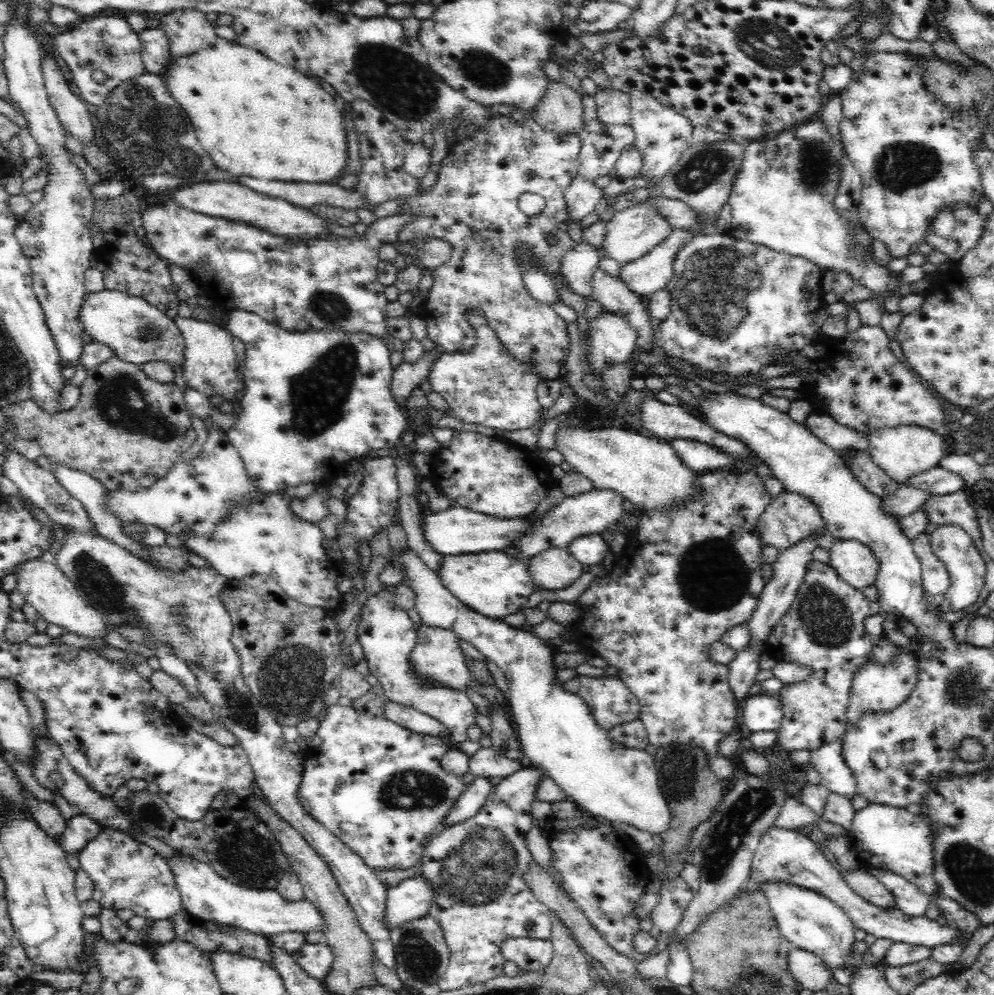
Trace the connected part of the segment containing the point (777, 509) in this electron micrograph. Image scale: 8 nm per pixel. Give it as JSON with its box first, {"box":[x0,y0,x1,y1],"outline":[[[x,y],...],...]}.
{"box":[757,490,825,550],"outline":[[[784,490],[776,499],[771,499],[766,510],[759,516],[757,530],[763,545],[783,550],[802,542],[802,539],[808,538],[814,533],[822,533],[825,530],[825,522],[819,514],[817,506],[809,498]]]}

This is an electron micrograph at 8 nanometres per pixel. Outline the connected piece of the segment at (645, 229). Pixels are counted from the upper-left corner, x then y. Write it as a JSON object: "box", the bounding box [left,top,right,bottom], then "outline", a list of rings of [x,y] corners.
{"box":[602,206,671,265],"outline":[[[651,206],[628,208],[628,210],[618,212],[610,221],[606,222],[602,256],[612,258],[621,265],[626,264],[644,256],[650,249],[654,249],[654,246],[665,241],[671,229],[670,223],[657,210],[653,210]]]}

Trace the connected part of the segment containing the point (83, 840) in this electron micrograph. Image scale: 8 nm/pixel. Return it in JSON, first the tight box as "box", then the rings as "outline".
{"box":[59,815,103,853],"outline":[[[76,815],[67,820],[66,830],[59,838],[59,845],[68,852],[80,853],[91,840],[103,832],[98,824],[84,815]]]}

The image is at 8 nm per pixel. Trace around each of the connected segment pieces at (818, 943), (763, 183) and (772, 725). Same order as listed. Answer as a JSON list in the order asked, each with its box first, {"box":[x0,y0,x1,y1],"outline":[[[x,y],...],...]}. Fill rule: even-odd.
[{"box":[759,882,856,968],"outline":[[[760,882],[759,891],[766,895],[777,927],[782,936],[791,942],[792,948],[813,952],[829,968],[856,966],[854,958],[848,954],[854,940],[855,926],[852,926],[852,921],[848,920],[845,911],[828,897],[814,890],[782,882]]]},{"box":[710,118,900,294],"outline":[[[815,118],[782,131],[777,136],[780,146],[770,146],[770,142],[765,142],[763,139],[745,142],[740,170],[734,176],[727,202],[714,220],[710,232],[764,245],[779,253],[807,258],[824,270],[829,269],[833,272],[845,270],[850,277],[853,277],[855,284],[866,286],[868,290],[878,294],[898,292],[900,282],[888,274],[884,265],[876,265],[872,256],[862,258],[856,252],[850,240],[852,238],[850,230],[836,212],[834,194],[840,182],[841,170],[838,166],[845,150],[844,144],[833,142],[822,121]]]},{"box":[739,696,784,733],"outline":[[[752,696],[743,702],[739,713],[751,733],[777,731],[784,717],[783,704],[776,697]]]}]

